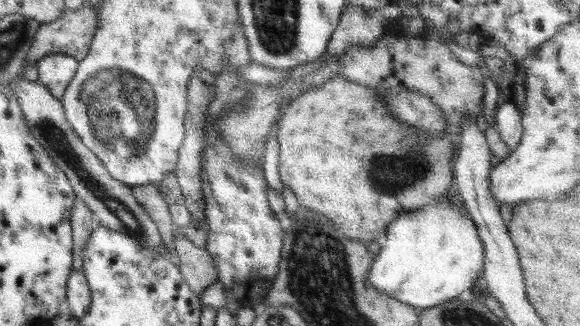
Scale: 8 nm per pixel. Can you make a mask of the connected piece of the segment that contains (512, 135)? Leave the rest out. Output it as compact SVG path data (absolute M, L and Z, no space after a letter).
M501 100L494 112L495 127L499 130L501 140L515 151L521 141L523 127L521 112L511 100Z

